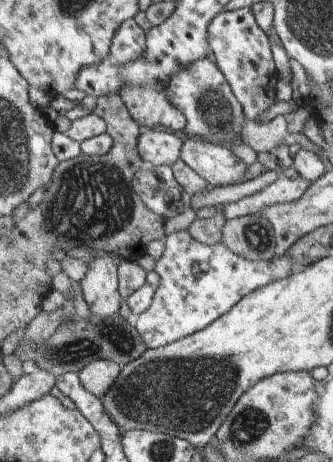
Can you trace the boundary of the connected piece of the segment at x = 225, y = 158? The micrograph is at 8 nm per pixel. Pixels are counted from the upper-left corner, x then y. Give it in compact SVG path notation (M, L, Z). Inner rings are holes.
M186 137L181 158L213 186L241 183L249 169L228 145L217 145L201 137Z

